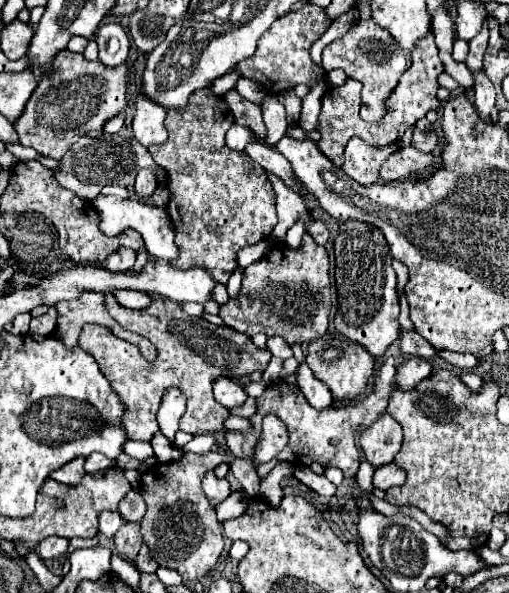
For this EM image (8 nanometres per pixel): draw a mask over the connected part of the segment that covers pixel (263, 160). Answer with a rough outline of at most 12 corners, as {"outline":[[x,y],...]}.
{"outline":[[261,144],[245,148],[257,164],[281,178],[289,190],[307,194],[291,164],[275,148]]}

